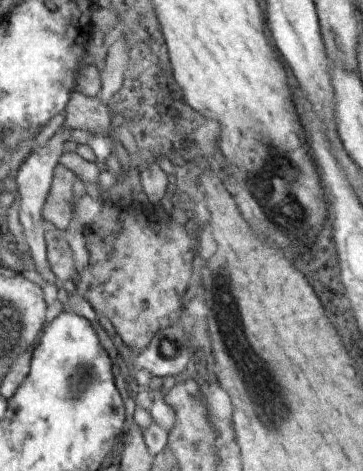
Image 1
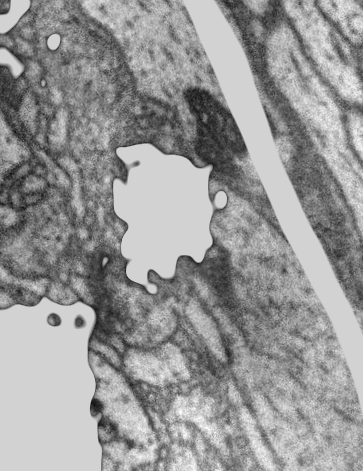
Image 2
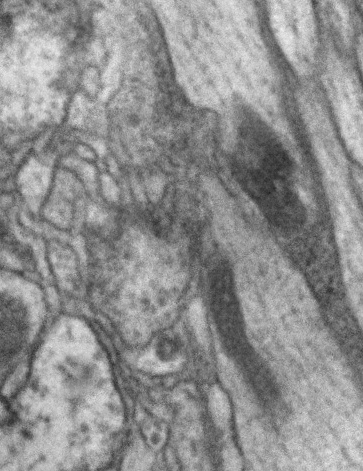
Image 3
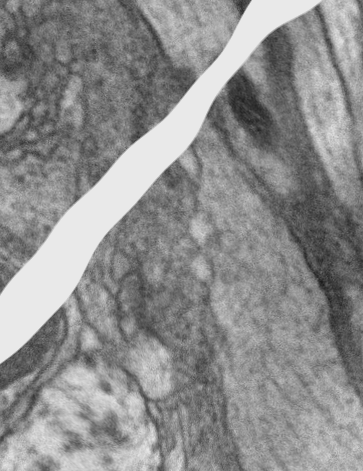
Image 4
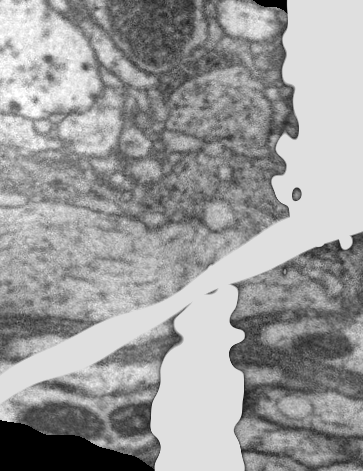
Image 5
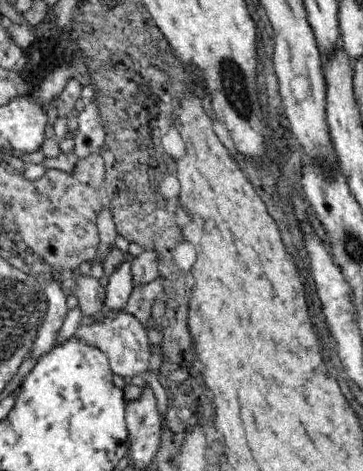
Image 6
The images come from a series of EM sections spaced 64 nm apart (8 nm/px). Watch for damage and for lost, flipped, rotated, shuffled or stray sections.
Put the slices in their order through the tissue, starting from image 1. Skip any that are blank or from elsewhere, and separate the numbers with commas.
1, 3, 2, 4, 6, 5

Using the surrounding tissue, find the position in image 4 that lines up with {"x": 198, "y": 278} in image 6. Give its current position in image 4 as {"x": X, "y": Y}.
{"x": 214, "y": 291}

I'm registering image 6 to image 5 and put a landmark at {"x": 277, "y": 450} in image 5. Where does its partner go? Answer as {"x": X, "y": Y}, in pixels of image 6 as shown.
{"x": 348, "y": 90}

